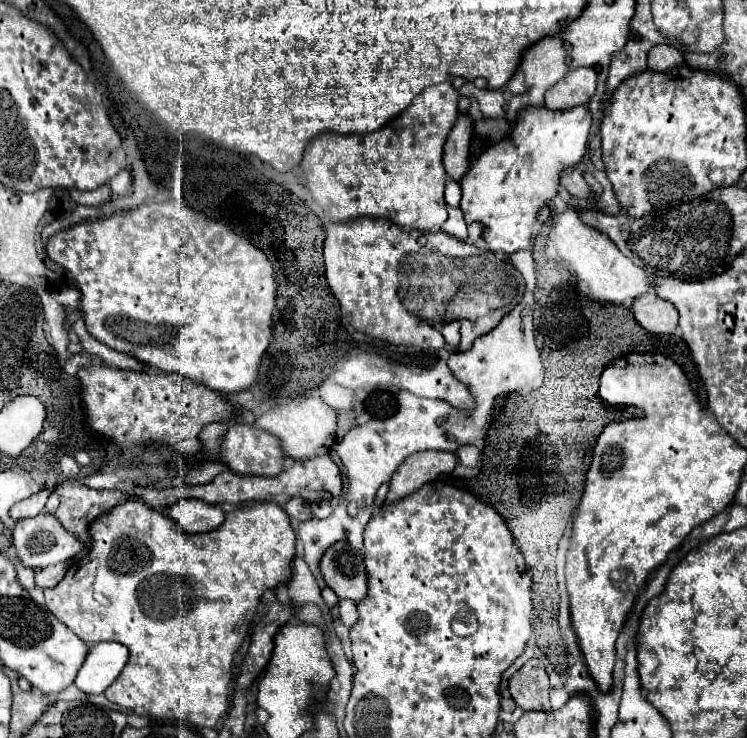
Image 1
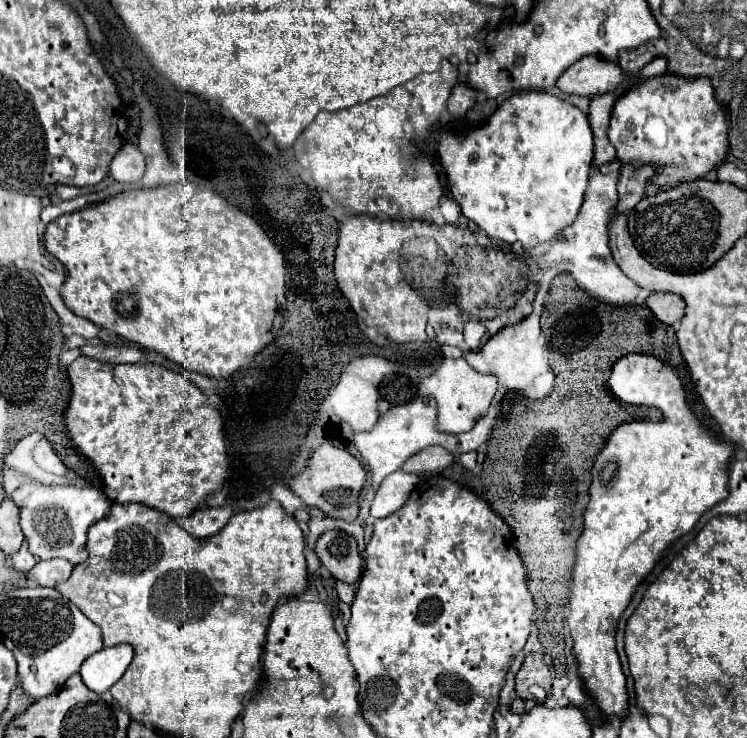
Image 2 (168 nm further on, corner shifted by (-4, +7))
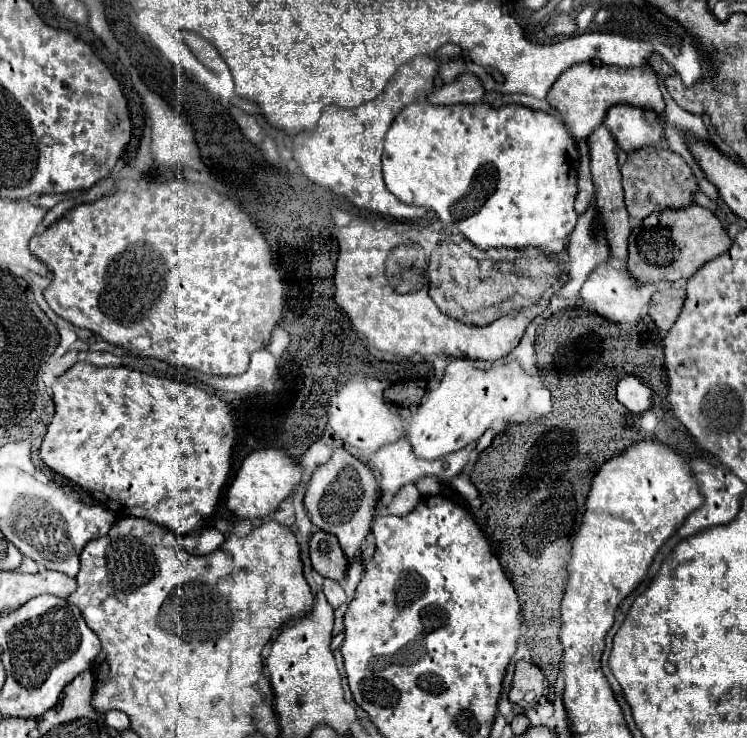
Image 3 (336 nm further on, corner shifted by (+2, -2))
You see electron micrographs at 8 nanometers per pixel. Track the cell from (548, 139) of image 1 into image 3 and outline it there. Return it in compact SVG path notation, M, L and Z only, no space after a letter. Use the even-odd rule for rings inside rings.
M411 103L391 123L391 127L385 135L385 151L383 151L383 177L385 177L387 189L403 203L419 205L429 211L435 211L449 233L463 233L479 249L491 249L491 247L521 249L521 247L529 247L529 245L545 245L555 239L567 239L573 233L575 223L577 223L577 211L573 209L573 201L577 195L577 167L579 167L577 145L569 137L569 131L565 129L563 121L553 115L533 111L523 105L491 107L487 103L475 103L475 105Z

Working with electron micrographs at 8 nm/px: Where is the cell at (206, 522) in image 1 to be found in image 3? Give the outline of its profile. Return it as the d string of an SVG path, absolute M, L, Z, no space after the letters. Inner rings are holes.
M203 529L197 535L183 537L181 545L191 555L209 555L215 549L219 549L223 541L225 541L225 535L221 531L217 531L217 529Z

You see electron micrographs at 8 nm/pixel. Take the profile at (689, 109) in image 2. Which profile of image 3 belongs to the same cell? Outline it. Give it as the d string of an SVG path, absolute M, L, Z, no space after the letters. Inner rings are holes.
M613 105L607 111L603 123L613 133L617 147L623 151L663 143L663 129L659 127L657 115L651 109L641 109L633 105Z

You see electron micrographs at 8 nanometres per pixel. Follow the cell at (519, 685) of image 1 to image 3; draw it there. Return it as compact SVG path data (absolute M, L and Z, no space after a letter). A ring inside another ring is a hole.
M517 661L513 685L511 685L511 691L509 691L509 701L525 707L523 695L527 691L535 691L537 695L541 695L543 689L545 689L545 677L543 677L541 669L531 661Z

